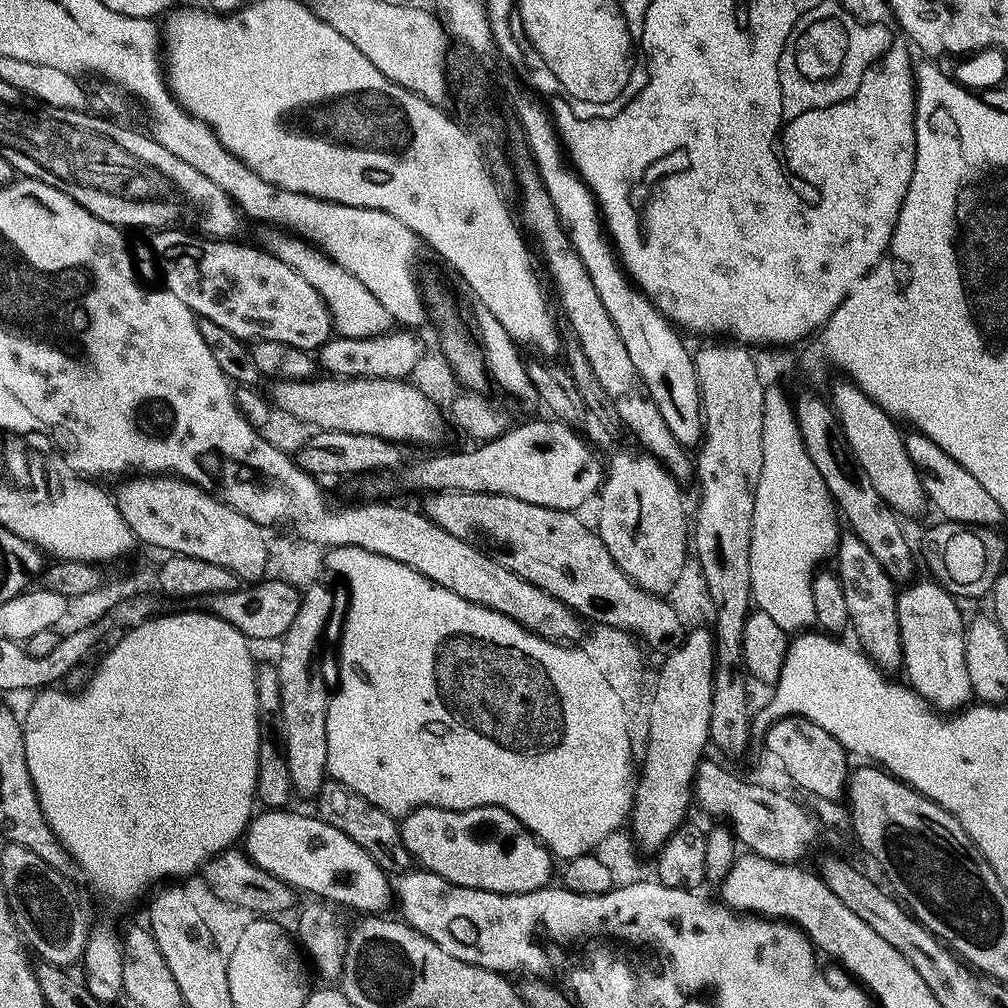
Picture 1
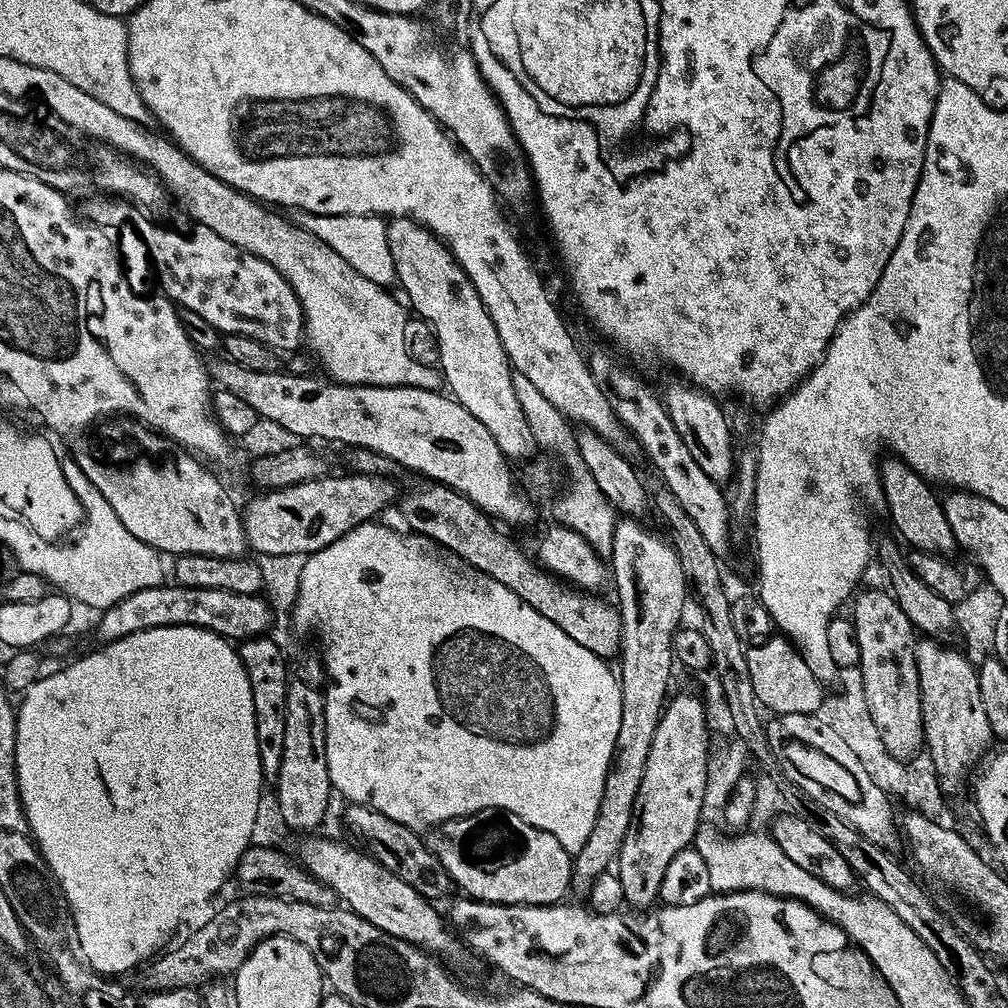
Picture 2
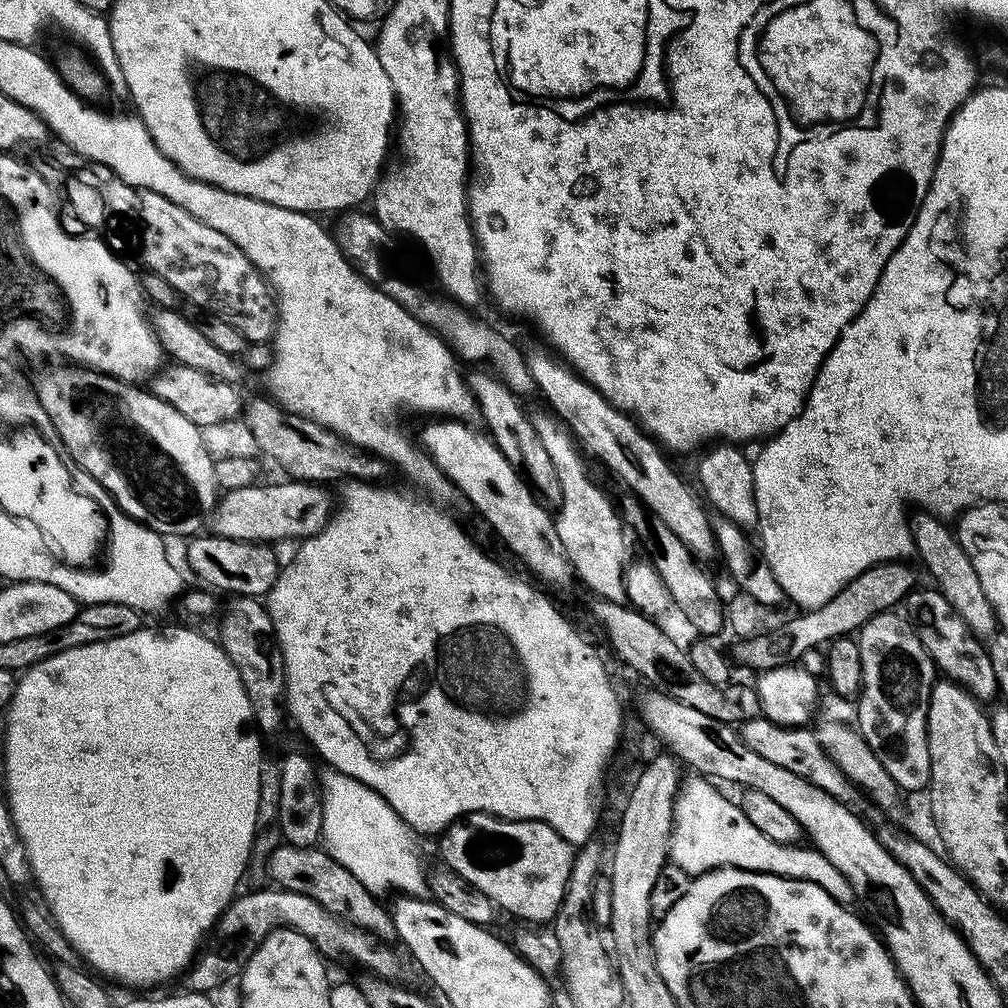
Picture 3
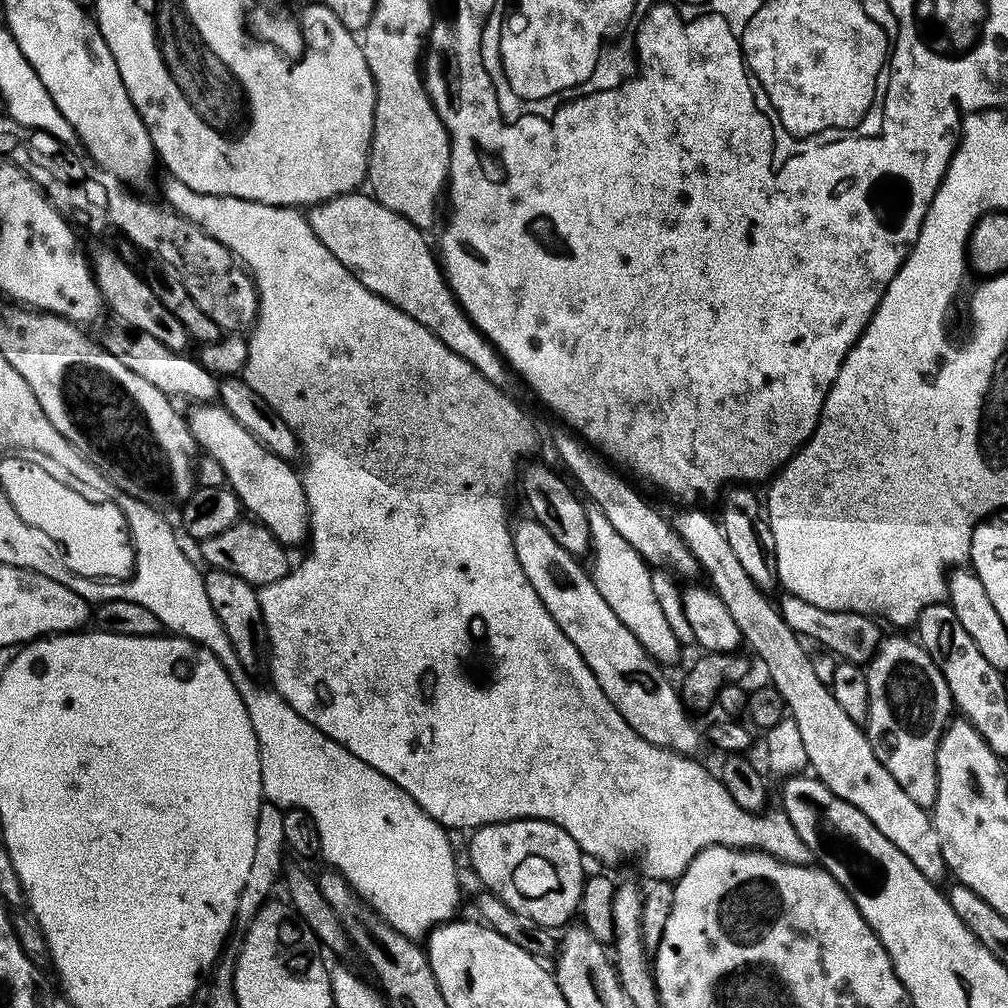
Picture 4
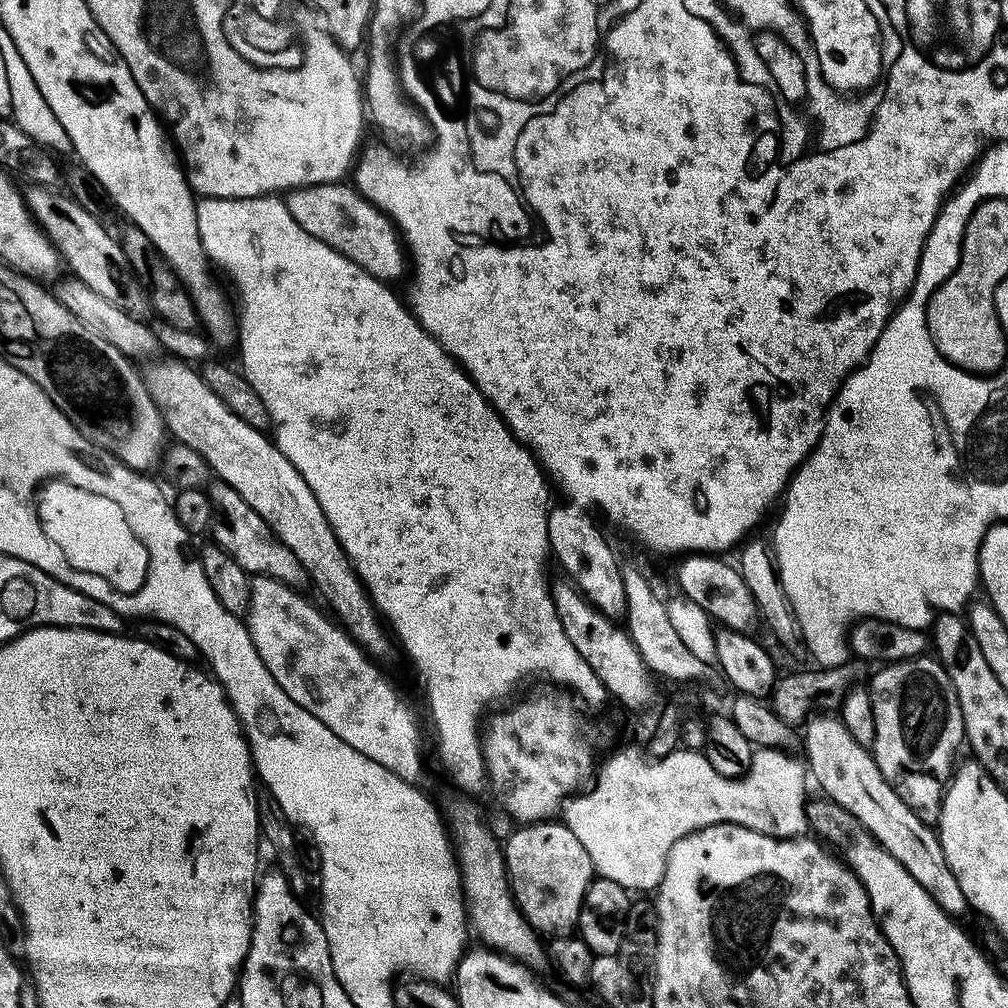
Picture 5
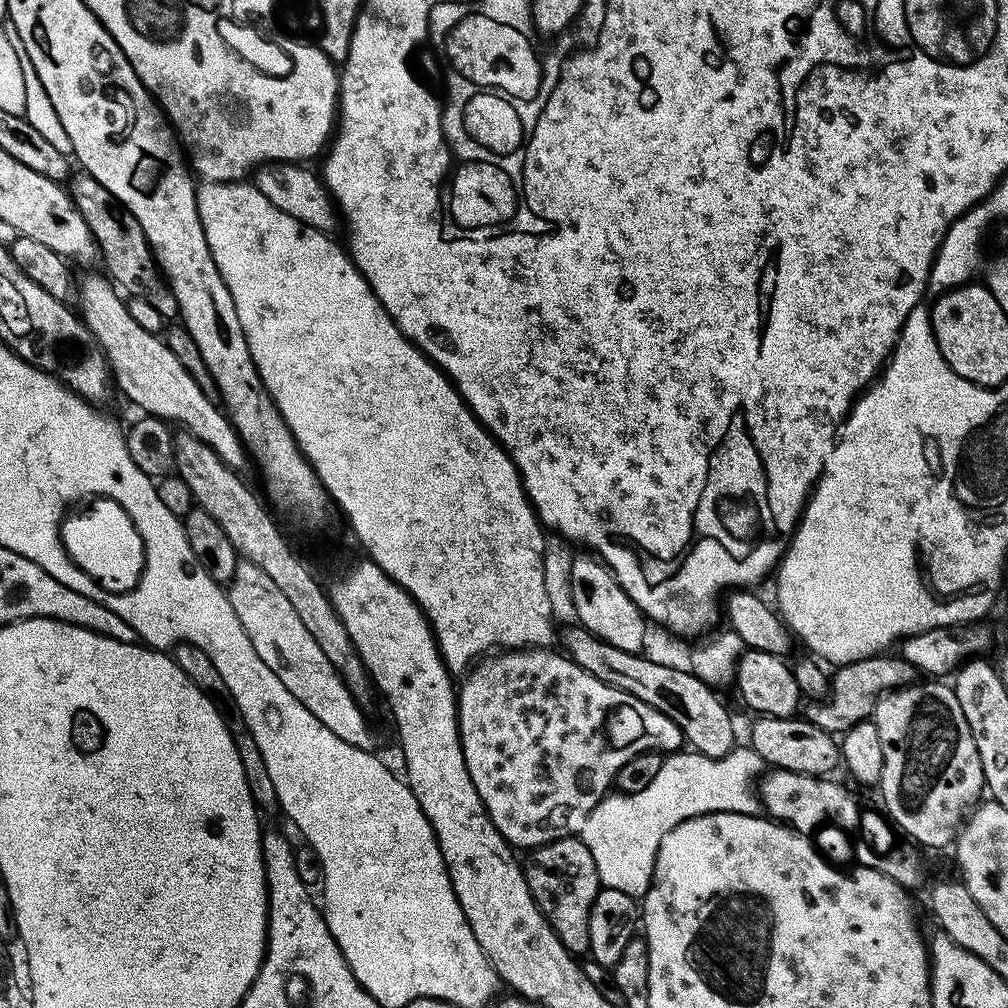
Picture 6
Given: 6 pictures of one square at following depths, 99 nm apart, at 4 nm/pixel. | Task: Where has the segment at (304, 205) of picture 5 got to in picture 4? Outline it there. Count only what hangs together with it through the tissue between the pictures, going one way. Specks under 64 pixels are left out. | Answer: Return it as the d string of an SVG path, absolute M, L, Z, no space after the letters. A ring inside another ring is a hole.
M364 190L347 192L341 196L335 196L329 200L323 200L321 204L311 205L307 209L306 219L310 230L342 262L356 274L356 277L374 294L378 294L386 302L390 302L398 310L402 310L410 318L414 318L422 326L435 329L436 320L461 320L465 319L464 309L456 301L455 296L450 294L450 289L442 279L442 268L439 263L431 264L428 259L433 259L434 248L424 241L425 233L411 224L406 217L382 206L375 196Z

